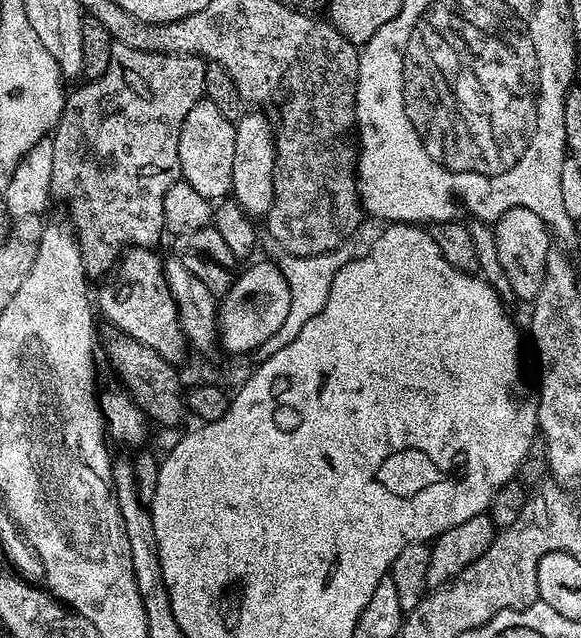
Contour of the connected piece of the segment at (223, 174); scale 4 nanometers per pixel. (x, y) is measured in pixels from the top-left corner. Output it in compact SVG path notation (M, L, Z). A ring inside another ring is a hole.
M206 100L193 104L189 116L181 124L181 136L177 140L177 156L181 156L181 178L206 198L223 200L231 194L233 184L233 151L235 149L235 123L221 116L221 108Z

